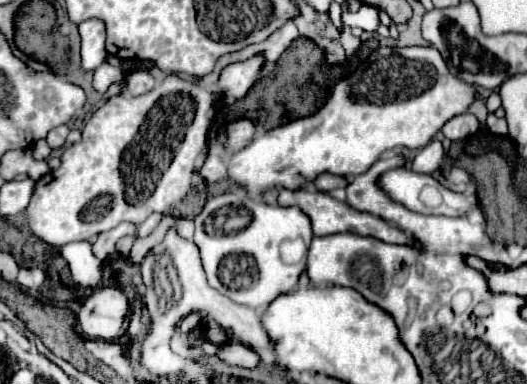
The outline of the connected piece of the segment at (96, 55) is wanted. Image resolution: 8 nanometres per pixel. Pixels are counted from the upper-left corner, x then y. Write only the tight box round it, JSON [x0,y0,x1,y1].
[78,20,108,70]

